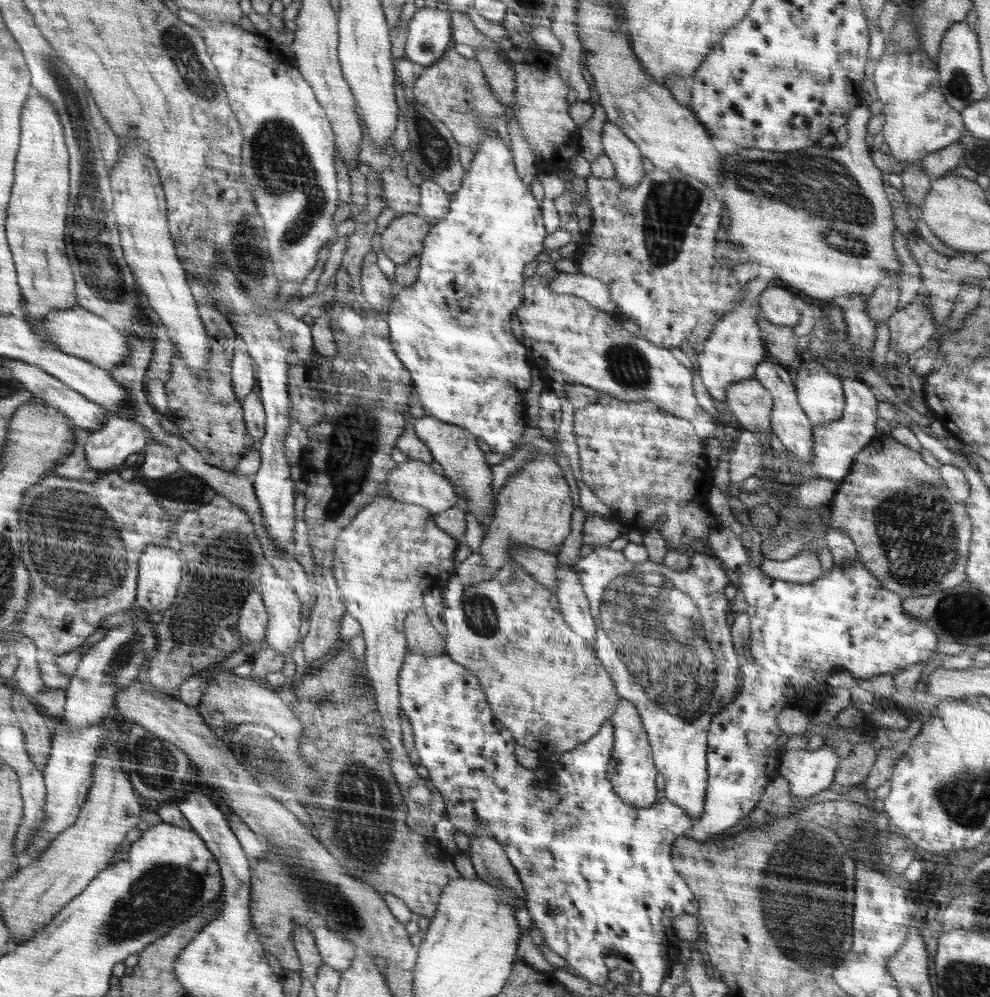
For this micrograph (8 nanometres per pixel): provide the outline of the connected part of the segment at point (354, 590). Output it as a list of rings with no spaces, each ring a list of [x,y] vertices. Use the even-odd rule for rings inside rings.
[[[377,498],[363,508],[346,526],[335,540],[335,559],[333,577],[342,593],[344,606],[352,618],[362,627],[365,642],[365,666],[371,681],[374,694],[379,702],[379,709],[387,728],[388,742],[392,748],[393,772],[399,780],[399,789],[403,793],[404,802],[408,804],[408,814],[413,819],[430,823],[438,823],[446,817],[445,805],[441,794],[426,792],[426,796],[410,794],[410,788],[424,783],[430,787],[431,781],[422,778],[414,769],[402,744],[402,733],[398,711],[402,708],[399,701],[399,674],[407,651],[406,618],[415,608],[423,606],[424,592],[432,589],[442,570],[446,570],[446,560],[454,556],[458,542],[450,533],[440,529],[435,523],[434,515],[423,506],[406,505],[394,498]]]

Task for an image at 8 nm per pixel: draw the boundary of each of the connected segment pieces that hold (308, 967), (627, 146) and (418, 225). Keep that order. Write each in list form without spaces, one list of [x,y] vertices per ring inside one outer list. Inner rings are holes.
[[[294,924],[292,932],[294,933],[294,944],[298,950],[299,960],[302,961],[302,968],[299,970],[302,979],[314,981],[323,965],[314,943],[314,936],[304,925]]]
[[[606,122],[601,134],[603,154],[610,157],[615,168],[614,178],[624,188],[634,188],[645,175],[640,149],[615,124]]]
[[[422,214],[398,216],[382,232],[381,248],[396,265],[406,264],[422,254],[431,227],[429,219]]]

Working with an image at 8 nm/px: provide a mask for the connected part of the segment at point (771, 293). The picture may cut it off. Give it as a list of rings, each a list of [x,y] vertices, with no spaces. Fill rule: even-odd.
[[[767,287],[758,298],[761,315],[771,324],[796,327],[800,320],[800,313],[794,305],[794,297],[790,289]]]

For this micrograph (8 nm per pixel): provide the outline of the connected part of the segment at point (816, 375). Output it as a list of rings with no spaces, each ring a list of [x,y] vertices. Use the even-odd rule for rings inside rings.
[[[805,358],[800,372],[796,374],[794,387],[796,388],[797,399],[802,410],[813,422],[814,426],[839,422],[845,407],[845,394],[843,393],[840,378],[828,372],[822,364]]]

